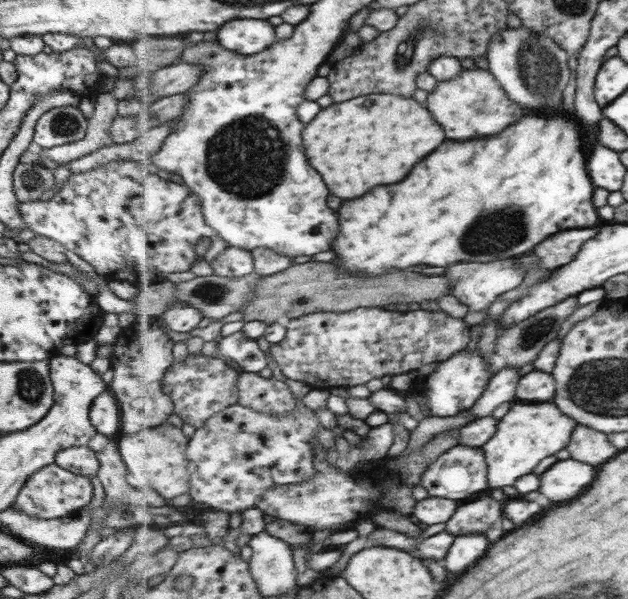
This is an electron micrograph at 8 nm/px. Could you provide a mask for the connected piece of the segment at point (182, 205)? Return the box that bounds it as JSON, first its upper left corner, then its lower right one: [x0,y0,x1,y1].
[17,160,229,291]

